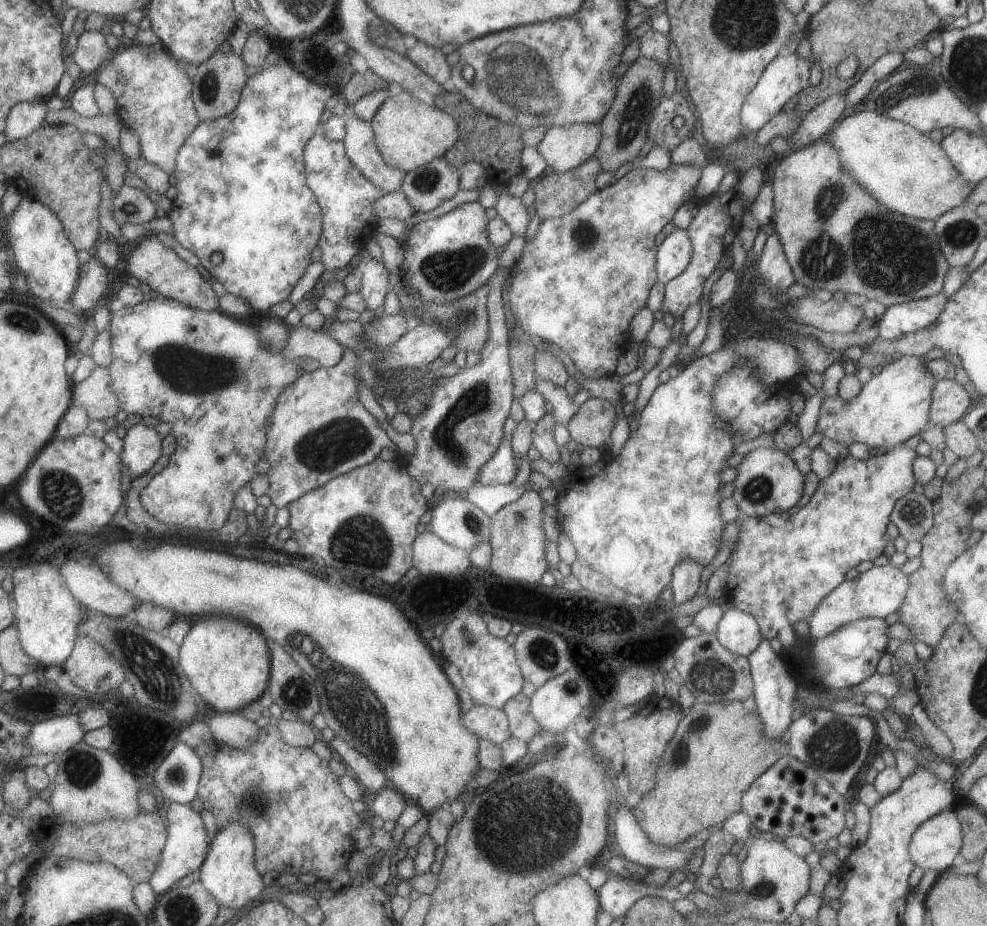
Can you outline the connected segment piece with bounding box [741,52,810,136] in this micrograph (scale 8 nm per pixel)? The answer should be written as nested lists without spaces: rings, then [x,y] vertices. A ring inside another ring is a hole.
[[[797,52],[789,56],[776,56],[766,66],[756,87],[750,92],[742,106],[741,118],[744,124],[745,136],[749,132],[758,132],[762,126],[770,122],[771,117],[782,109],[791,106],[797,95],[807,89],[810,78],[810,59],[798,56]]]

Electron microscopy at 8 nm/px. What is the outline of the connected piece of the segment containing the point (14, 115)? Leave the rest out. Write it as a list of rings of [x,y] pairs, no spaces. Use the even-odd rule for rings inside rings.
[[[35,100],[22,102],[12,106],[8,116],[6,116],[6,126],[4,126],[4,135],[7,141],[26,138],[45,124],[45,118],[48,111],[47,102]]]

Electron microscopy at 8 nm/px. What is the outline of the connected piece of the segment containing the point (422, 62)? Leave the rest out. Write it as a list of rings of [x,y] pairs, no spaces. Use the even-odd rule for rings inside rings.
[[[418,41],[414,48],[407,50],[405,56],[438,84],[443,85],[451,78],[451,66],[446,60],[447,56],[438,48]]]

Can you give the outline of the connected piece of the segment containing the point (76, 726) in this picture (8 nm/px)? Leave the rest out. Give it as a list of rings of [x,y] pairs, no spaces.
[[[78,715],[60,716],[34,723],[24,744],[32,748],[32,755],[59,754],[79,744],[83,734]]]

